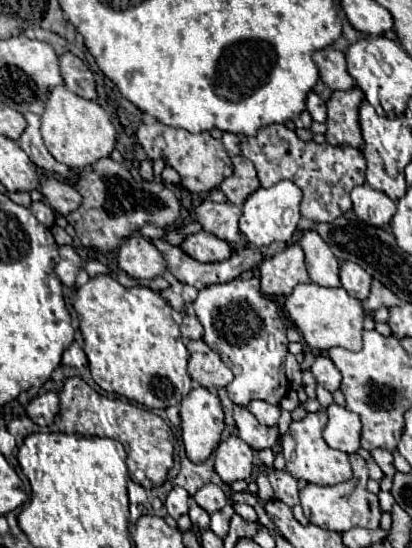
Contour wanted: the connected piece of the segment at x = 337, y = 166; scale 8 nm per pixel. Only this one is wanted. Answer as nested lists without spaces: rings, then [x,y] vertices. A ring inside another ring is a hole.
[[[272,124],[266,126],[262,130],[258,130],[256,136],[248,138],[248,136],[240,136],[240,148],[242,148],[242,156],[248,158],[258,172],[258,180],[262,184],[262,188],[272,186],[278,180],[292,180],[300,190],[302,190],[302,218],[308,218],[312,222],[332,222],[338,216],[342,216],[344,212],[348,212],[352,208],[352,200],[350,200],[350,192],[354,186],[364,184],[364,172],[366,172],[366,162],[360,150],[352,148],[352,146],[332,146],[328,142],[324,144],[316,144],[314,140],[300,140],[296,136],[294,130],[288,130],[284,124]]]

